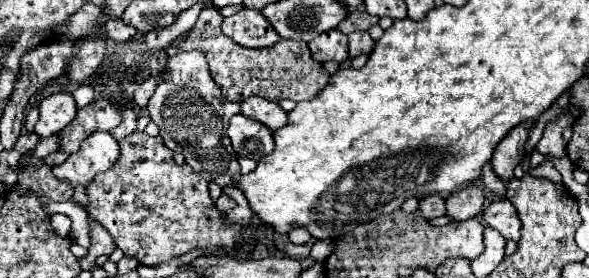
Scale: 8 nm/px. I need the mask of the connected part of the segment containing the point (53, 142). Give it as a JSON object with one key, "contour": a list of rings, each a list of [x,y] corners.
{"contour":[[[60,133],[40,139],[40,143],[32,149],[32,157],[44,159],[48,153],[54,153],[54,151],[58,151],[58,149],[60,149]]]}

